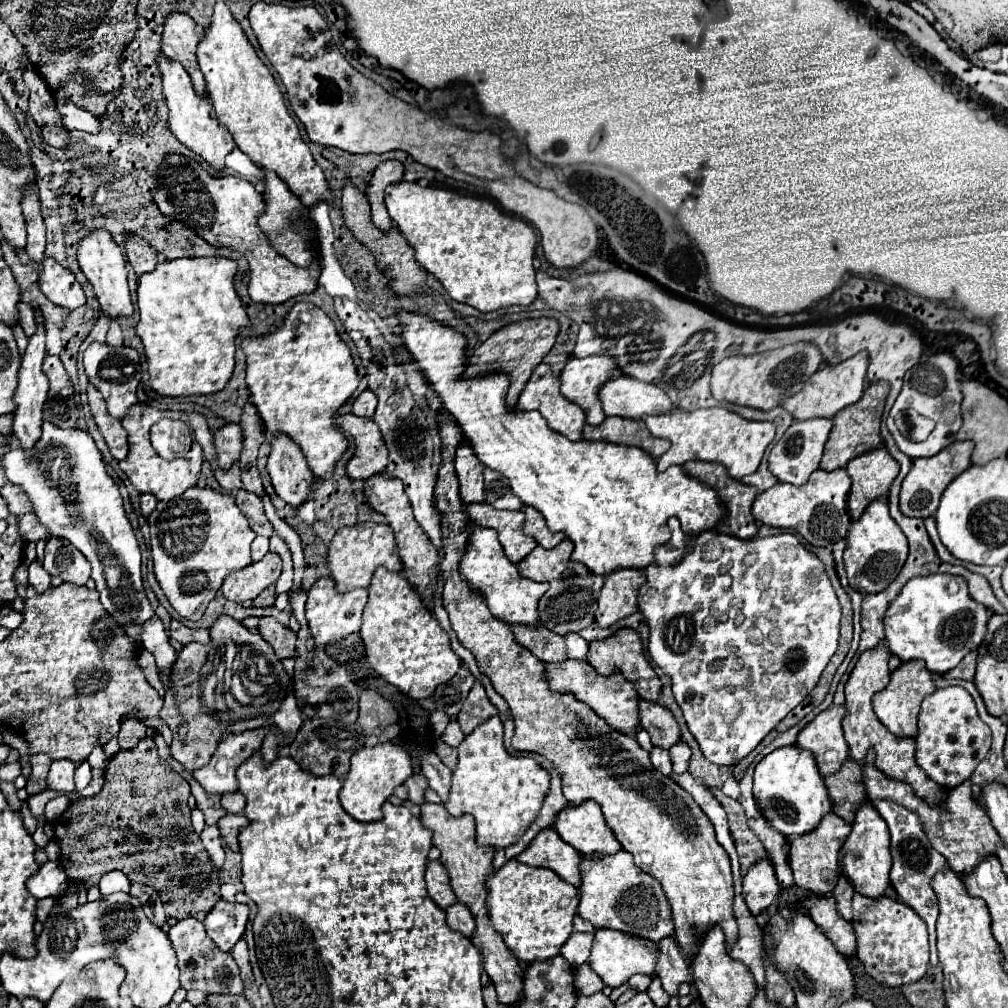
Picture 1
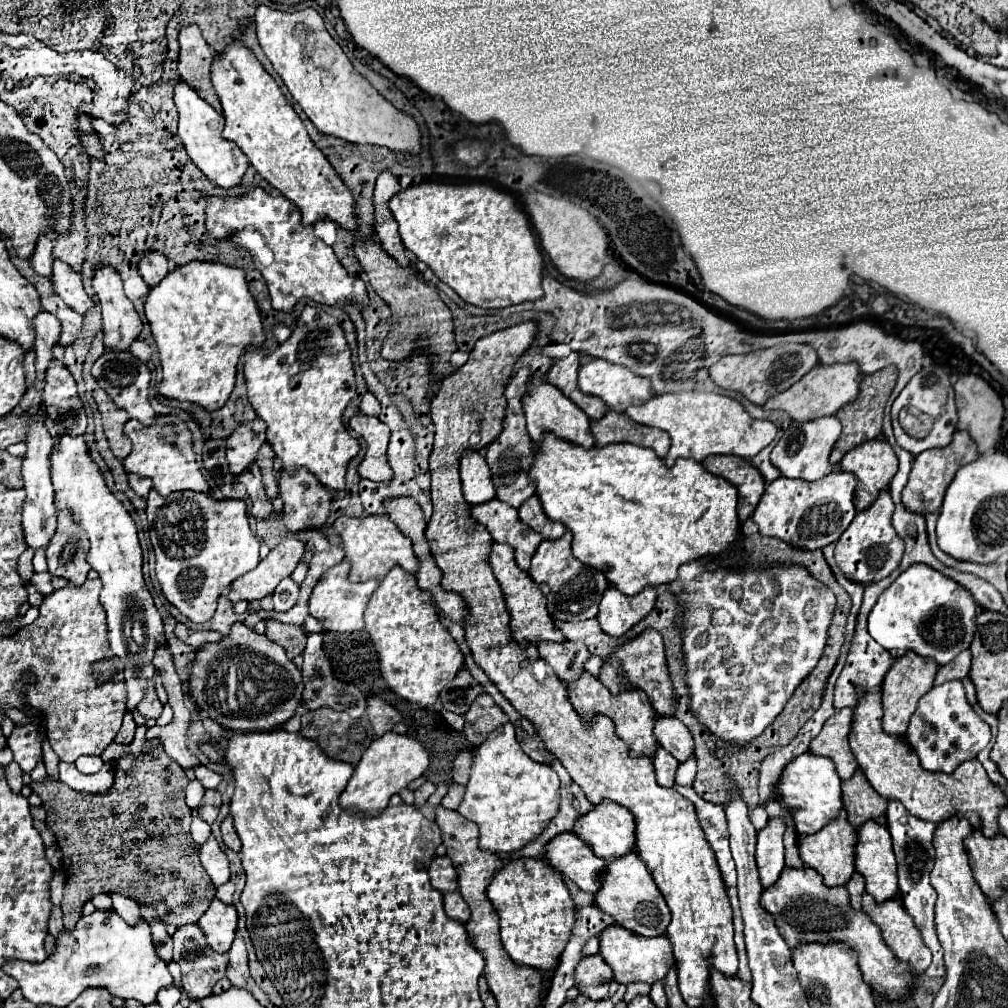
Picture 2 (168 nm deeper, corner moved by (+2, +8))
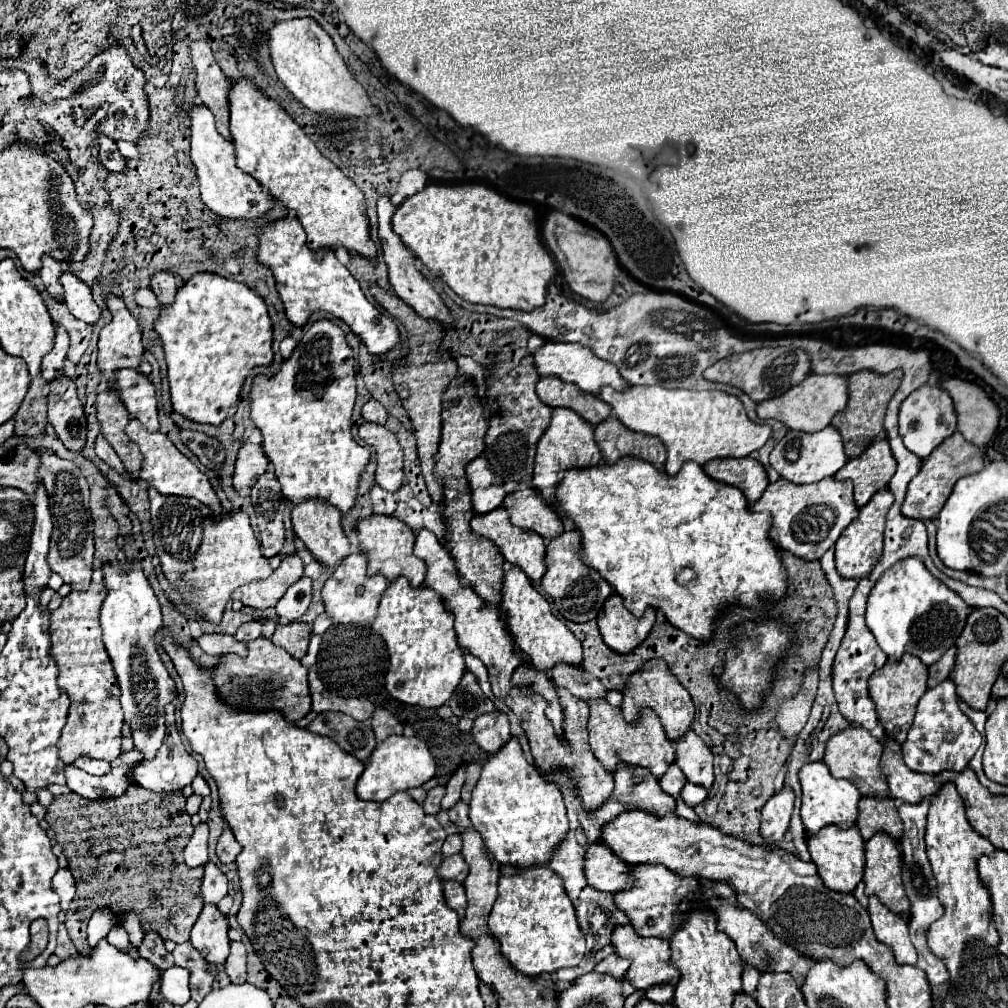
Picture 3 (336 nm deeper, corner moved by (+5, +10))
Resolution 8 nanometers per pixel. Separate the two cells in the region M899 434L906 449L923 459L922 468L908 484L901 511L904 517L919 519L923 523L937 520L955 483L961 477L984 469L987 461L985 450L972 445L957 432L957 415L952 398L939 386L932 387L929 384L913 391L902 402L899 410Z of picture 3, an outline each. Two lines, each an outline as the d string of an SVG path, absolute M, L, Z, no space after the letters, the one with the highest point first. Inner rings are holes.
M924 384L902 402L899 410L899 434L911 453L926 459L944 440L957 432L957 415L952 398L939 386Z
M959 432L932 451L931 455L923 459L922 468L908 484L906 497L901 508L904 517L919 519L925 523L927 520L937 520L938 514L944 508L946 500L950 498L953 487L961 477L973 475L984 469L986 464L985 450L969 443Z

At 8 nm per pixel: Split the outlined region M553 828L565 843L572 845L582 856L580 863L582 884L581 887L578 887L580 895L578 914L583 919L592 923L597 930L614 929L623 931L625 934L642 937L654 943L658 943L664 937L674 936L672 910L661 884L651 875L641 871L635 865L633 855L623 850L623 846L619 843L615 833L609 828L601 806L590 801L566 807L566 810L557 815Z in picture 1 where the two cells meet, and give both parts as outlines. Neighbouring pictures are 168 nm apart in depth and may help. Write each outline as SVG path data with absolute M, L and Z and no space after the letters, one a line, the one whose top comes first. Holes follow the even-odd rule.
M593 801L566 807L566 810L557 815L553 828L565 843L569 843L579 851L581 856L589 859L615 855L618 851L623 850L623 846L619 843L615 833L609 828L601 806Z
M621 850L615 855L603 858L589 859L582 856L580 872L582 884L578 887L578 914L592 923L597 930L623 931L654 943L664 937L674 936L672 910L661 884L635 865L633 855Z

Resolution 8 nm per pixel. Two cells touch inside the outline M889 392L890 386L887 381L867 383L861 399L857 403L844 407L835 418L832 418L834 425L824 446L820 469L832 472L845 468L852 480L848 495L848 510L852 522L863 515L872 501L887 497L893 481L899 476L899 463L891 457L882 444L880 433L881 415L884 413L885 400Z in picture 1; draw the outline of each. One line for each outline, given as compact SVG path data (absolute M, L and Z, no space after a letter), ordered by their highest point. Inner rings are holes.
M887 381L867 383L861 399L857 403L844 407L835 415L835 418L832 418L834 425L824 446L820 469L828 472L842 469L855 457L883 445L880 433L881 415L884 413L885 400L889 392L890 386Z
M884 445L855 457L844 468L852 480L848 495L852 522L863 515L872 501L888 496L888 491L900 472L899 463L891 457Z

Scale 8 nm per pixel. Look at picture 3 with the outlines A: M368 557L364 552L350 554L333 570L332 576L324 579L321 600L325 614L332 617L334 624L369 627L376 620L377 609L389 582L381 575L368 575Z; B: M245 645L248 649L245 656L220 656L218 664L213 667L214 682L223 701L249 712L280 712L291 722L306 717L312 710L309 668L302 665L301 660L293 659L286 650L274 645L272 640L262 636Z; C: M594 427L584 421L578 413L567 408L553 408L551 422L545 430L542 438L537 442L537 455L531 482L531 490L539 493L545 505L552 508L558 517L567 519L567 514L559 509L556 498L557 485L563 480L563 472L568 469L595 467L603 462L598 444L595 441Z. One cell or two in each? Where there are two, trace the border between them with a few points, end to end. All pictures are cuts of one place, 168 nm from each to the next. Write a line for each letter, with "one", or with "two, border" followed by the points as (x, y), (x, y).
A: one
B: one
C: one

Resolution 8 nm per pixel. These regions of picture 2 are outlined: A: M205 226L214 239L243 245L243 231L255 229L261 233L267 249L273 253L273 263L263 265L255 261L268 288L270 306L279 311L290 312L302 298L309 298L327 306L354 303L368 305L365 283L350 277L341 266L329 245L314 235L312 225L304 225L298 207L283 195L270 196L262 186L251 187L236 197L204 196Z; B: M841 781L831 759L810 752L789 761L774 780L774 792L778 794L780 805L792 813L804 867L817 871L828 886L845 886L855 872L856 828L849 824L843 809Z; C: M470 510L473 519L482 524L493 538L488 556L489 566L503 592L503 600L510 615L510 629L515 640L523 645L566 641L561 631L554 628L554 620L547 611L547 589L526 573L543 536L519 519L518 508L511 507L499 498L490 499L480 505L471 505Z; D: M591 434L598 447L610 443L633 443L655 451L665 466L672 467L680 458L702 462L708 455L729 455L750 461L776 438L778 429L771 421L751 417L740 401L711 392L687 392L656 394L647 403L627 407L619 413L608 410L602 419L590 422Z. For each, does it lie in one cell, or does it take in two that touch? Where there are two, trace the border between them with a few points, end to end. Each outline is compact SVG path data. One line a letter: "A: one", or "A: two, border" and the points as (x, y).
A: one
B: two, border (842, 809), (821, 828), (812, 833), (798, 836)
C: two, border (493, 541), (506, 543), (514, 552), (516, 564), (525, 571)
D: two, border (624, 413), (637, 423), (662, 428), (668, 434), (670, 443), (664, 459)

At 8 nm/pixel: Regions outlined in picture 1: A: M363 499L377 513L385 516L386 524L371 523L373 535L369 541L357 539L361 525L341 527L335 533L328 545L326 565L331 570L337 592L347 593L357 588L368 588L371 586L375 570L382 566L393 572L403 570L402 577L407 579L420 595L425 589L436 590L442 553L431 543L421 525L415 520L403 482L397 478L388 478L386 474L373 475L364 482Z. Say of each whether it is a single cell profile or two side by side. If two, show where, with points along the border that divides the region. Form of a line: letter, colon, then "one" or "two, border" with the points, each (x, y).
A: two, border (386, 523), (392, 530), (402, 569)

